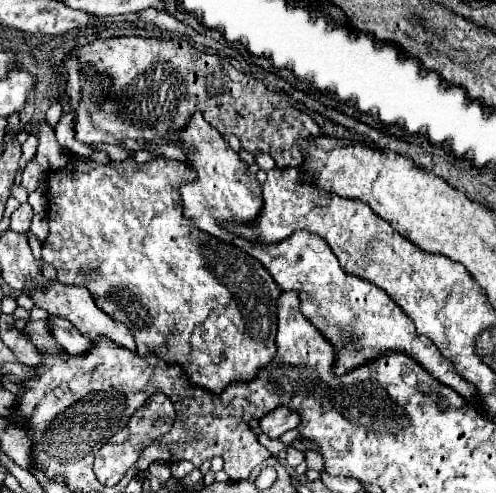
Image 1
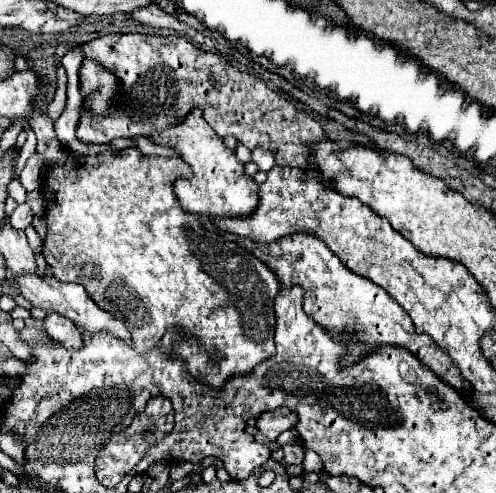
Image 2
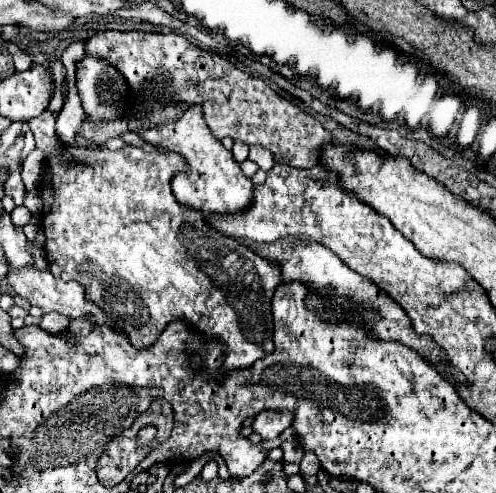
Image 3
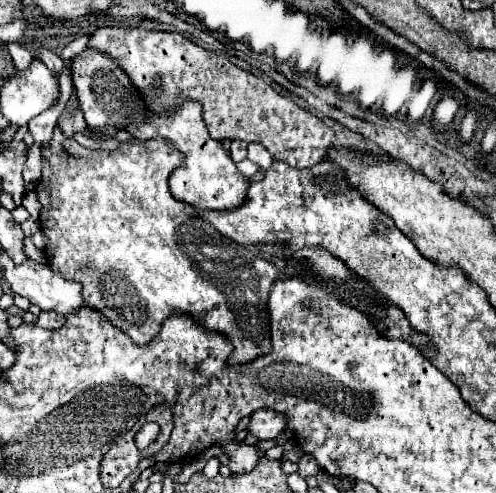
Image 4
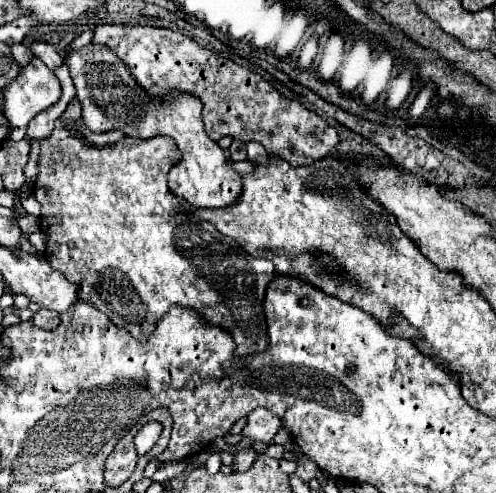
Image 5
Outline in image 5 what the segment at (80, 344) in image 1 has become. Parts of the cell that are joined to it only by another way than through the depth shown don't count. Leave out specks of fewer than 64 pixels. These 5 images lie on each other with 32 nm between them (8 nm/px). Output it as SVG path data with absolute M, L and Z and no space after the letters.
M38 310L32 318L32 324L36 324L38 328L42 330L54 330L58 324L60 324L60 318L56 312L50 312L50 310Z

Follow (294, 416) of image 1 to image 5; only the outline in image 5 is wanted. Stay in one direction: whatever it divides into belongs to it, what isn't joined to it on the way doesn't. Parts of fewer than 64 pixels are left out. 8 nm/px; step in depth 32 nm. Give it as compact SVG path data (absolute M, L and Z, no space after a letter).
M256 408L248 414L248 422L242 430L242 436L250 438L254 442L270 444L280 426L282 426L282 422L278 420L278 416L270 414L266 408Z

